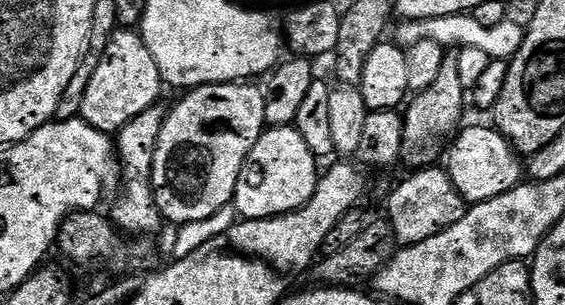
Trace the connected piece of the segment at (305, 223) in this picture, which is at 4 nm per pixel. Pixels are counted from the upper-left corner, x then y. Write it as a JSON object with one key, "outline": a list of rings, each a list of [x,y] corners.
{"outline":[[[337,161],[329,172],[322,174],[317,181],[317,188],[312,197],[305,202],[297,211],[289,211],[286,215],[276,215],[270,219],[247,219],[237,221],[231,227],[231,241],[243,249],[249,251],[259,251],[265,255],[271,255],[279,265],[289,267],[294,273],[300,273],[314,266],[315,260],[318,258],[319,252],[326,246],[329,234],[335,229],[335,225],[339,222],[348,211],[354,210],[358,206],[357,203],[361,199],[361,194],[365,191],[365,175],[366,172],[360,166],[352,167],[352,162]]]}

